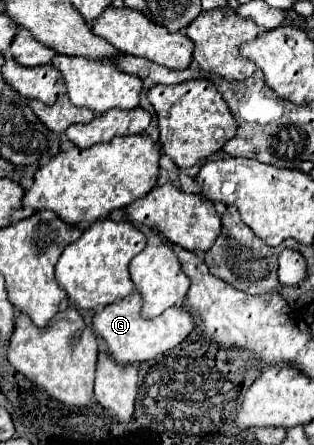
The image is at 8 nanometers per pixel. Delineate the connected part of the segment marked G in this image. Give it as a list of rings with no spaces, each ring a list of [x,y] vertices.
[[[134,291],[128,297],[104,307],[92,319],[94,331],[108,343],[108,351],[118,363],[140,363],[154,359],[156,355],[174,349],[194,329],[194,319],[184,307],[170,307],[156,319],[144,319],[140,311],[142,311],[142,297],[138,291]]]

